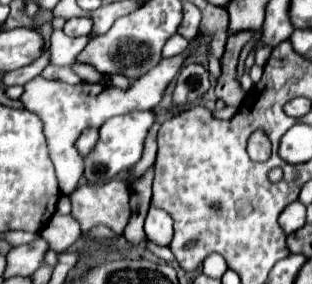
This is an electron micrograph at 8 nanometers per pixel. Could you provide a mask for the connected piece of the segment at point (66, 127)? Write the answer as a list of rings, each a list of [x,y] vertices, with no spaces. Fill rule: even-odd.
[[[198,32],[188,48],[172,58],[164,58],[154,70],[150,70],[150,74],[138,78],[138,82],[132,82],[128,90],[120,90],[114,86],[102,86],[102,84],[64,84],[64,82],[52,82],[46,80],[42,76],[32,78],[30,82],[24,84],[24,94],[22,94],[22,102],[26,104],[26,108],[34,114],[38,114],[44,122],[44,134],[48,140],[48,148],[50,148],[50,158],[54,162],[56,168],[56,178],[60,180],[60,202],[56,206],[58,214],[70,214],[70,192],[76,188],[78,180],[82,178],[82,156],[78,154],[78,150],[74,150],[74,142],[78,138],[78,134],[84,128],[98,128],[102,126],[102,122],[106,122],[112,116],[118,114],[128,114],[132,110],[150,110],[154,108],[160,100],[162,100],[162,92],[164,88],[170,84],[170,80],[178,74],[178,70],[186,64],[186,60],[190,56],[194,56],[196,48],[204,42],[204,34]]]

